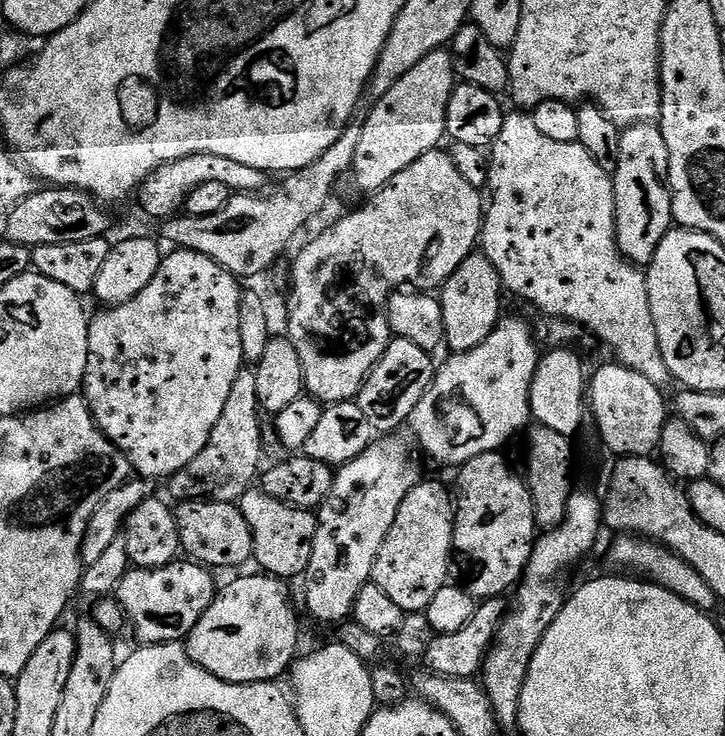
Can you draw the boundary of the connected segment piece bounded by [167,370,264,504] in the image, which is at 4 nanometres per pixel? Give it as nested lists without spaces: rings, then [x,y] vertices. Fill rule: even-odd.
[[[242,370],[230,386],[230,398],[226,398],[226,410],[214,426],[206,446],[178,474],[168,481],[171,499],[176,502],[205,500],[236,504],[257,483],[261,475],[260,459],[264,456],[264,428],[260,425],[262,409],[258,402],[258,382],[255,371]]]

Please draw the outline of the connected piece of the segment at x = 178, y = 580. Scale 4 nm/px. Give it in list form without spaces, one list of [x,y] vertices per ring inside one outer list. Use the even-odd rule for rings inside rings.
[[[177,562],[166,568],[146,570],[132,568],[122,578],[118,599],[124,608],[130,632],[140,639],[141,645],[174,644],[187,641],[188,635],[210,605],[216,600],[218,583],[203,564]]]

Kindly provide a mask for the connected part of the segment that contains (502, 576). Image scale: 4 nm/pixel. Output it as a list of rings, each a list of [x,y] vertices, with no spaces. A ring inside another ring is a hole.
[[[503,451],[478,454],[460,469],[460,477],[454,484],[454,503],[456,505],[456,525],[452,535],[453,557],[450,561],[454,569],[454,580],[459,588],[466,590],[477,602],[503,597],[503,592],[511,593],[524,579],[524,571],[530,562],[532,548],[538,539],[538,525],[532,495],[519,471],[512,469]]]

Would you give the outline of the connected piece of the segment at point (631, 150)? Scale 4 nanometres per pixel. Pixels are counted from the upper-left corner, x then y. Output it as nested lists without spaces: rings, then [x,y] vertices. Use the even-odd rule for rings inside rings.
[[[655,123],[632,124],[621,131],[618,166],[616,171],[611,173],[614,198],[616,199],[616,241],[620,247],[620,253],[634,265],[647,266],[651,264],[662,238],[666,238],[666,234],[674,227],[672,190],[668,186],[669,166],[670,150],[666,150],[666,138],[662,138],[660,129]]]

